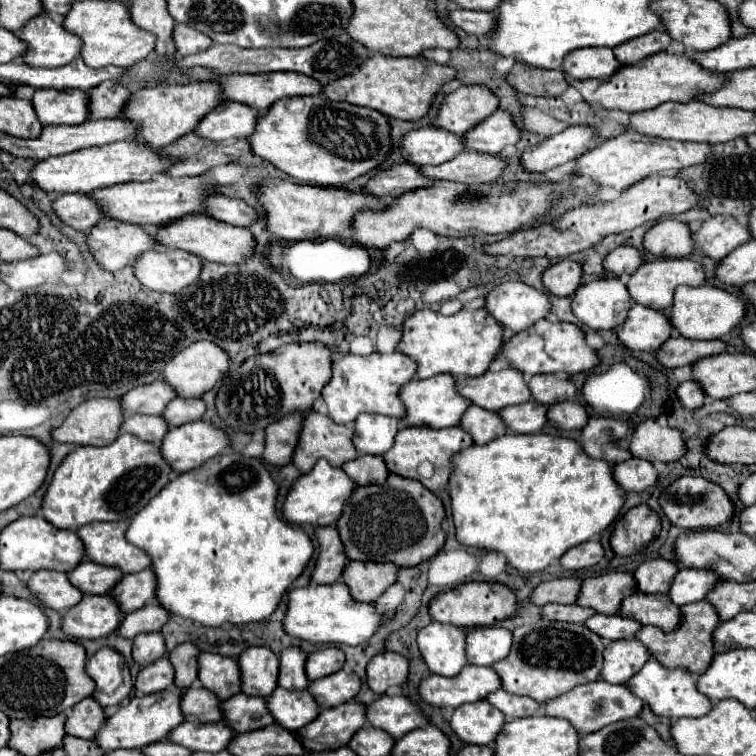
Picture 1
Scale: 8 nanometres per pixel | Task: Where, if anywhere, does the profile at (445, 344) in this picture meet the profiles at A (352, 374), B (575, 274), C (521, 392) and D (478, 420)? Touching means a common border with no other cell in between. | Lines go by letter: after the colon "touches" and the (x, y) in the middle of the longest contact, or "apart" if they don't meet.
A: touches (410, 358)
B: apart
C: touches (479, 375)
D: apart

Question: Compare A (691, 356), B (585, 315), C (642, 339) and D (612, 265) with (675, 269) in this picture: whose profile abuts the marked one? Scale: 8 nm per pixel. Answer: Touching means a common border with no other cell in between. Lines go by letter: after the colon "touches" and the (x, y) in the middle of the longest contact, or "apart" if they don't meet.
A: apart
B: touches (629, 292)
C: touches (649, 306)
D: touches (636, 271)

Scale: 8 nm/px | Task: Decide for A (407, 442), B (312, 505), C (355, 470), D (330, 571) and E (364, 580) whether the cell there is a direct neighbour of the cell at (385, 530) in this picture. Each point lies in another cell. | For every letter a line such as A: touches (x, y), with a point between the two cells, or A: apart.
A: touches (416, 480)
B: touches (347, 503)
C: touches (376, 483)
D: touches (342, 542)
E: touches (376, 561)

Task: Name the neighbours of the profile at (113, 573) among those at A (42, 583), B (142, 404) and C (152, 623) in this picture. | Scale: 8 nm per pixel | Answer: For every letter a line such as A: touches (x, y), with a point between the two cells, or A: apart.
A: touches (74, 585)
B: apart
C: apart

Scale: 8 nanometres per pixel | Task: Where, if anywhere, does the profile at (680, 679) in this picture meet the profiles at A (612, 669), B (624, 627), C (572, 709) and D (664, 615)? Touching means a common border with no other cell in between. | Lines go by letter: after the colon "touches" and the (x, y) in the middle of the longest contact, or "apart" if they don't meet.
A: touches (639, 670)
B: apart
C: touches (634, 693)
D: apart

